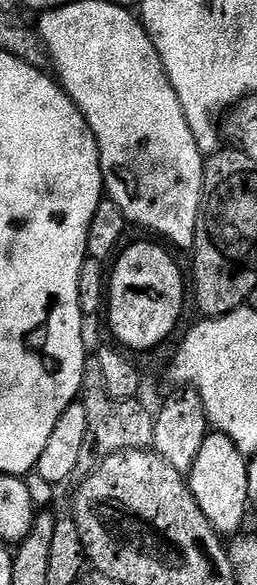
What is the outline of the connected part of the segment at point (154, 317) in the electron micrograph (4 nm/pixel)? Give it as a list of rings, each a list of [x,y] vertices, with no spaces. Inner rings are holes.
[[[132,243],[129,247],[127,244],[115,260],[112,284],[108,287],[108,323],[117,339],[113,340],[125,348],[133,347],[128,348],[133,352],[148,351],[166,342],[184,315],[185,268],[183,271],[176,264],[167,246],[156,243]]]

